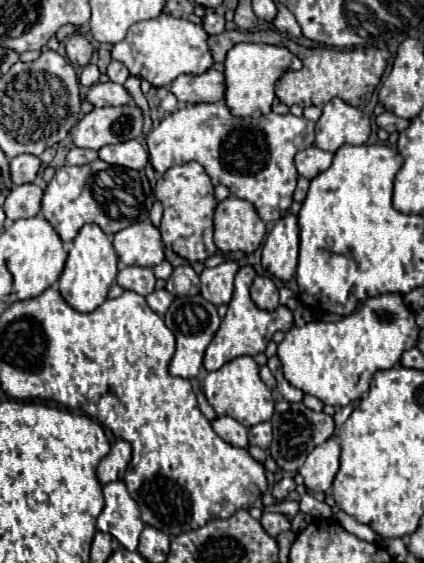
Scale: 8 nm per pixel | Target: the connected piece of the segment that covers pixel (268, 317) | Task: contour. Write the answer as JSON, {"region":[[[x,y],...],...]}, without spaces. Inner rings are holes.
{"region":[[[242,266],[238,270],[236,278],[234,278],[234,294],[232,294],[232,300],[228,304],[228,312],[222,318],[216,336],[210,342],[210,346],[206,348],[206,354],[204,354],[202,366],[208,372],[222,368],[232,358],[238,358],[238,356],[256,356],[256,354],[264,352],[266,344],[270,342],[270,338],[272,338],[272,334],[276,330],[288,332],[294,326],[292,310],[288,310],[286,306],[278,306],[274,312],[264,312],[264,310],[260,310],[260,308],[254,306],[254,302],[250,300],[250,286],[252,286],[254,274],[256,272],[254,272],[252,266]]]}

